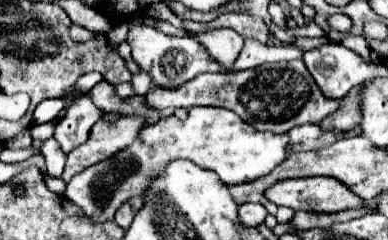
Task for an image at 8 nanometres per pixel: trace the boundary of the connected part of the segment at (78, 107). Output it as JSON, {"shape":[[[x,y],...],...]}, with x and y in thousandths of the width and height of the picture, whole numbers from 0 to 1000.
{"shape":[[[222,392],[186,425],[165,475],[165,492],[144,517],[139,575],[155,592],[160,625],[175,642],[211,592],[222,592],[232,533],[268,467],[237,425],[237,400]]]}

